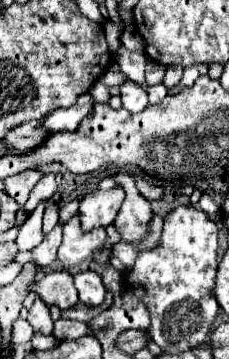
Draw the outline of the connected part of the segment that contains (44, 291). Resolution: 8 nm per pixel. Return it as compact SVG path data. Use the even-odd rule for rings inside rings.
M54 270L54 272L38 278L30 286L30 290L36 290L48 306L56 304L62 310L66 310L78 302L78 290L74 286L74 276L68 270Z

